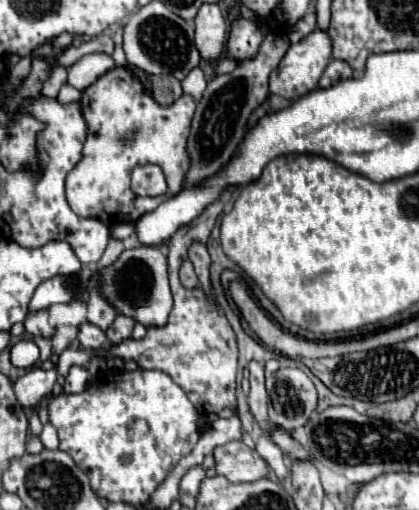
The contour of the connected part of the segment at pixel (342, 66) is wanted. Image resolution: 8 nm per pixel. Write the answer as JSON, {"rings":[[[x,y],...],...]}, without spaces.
{"rings":[[[332,59],[326,67],[326,71],[322,73],[322,79],[320,79],[320,87],[330,87],[342,79],[348,79],[352,77],[352,69],[346,61],[340,61],[340,59]]]}

